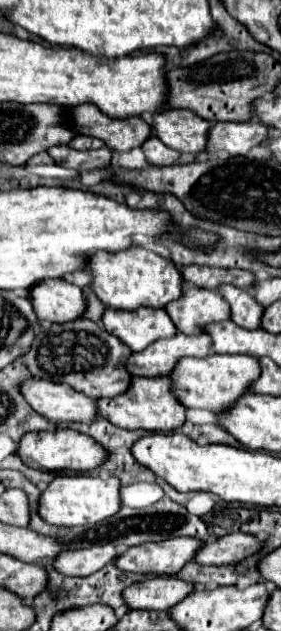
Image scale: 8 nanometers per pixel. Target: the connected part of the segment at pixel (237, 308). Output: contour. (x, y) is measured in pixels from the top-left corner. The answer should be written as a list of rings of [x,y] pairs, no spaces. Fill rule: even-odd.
[[[221,285],[219,293],[231,307],[231,319],[245,329],[259,329],[261,327],[261,311],[263,307],[253,299],[251,291],[239,289],[233,285]]]

